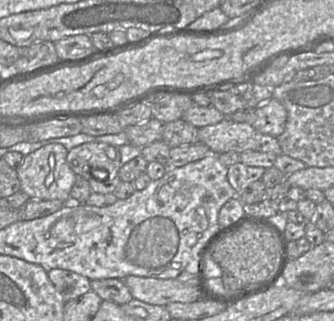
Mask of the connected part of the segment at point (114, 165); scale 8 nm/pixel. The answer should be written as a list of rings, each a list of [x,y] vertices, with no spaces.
[[[87,142],[68,150],[67,164],[76,175],[86,180],[90,179],[92,169],[105,169],[113,179],[121,167],[121,155],[117,146]]]

